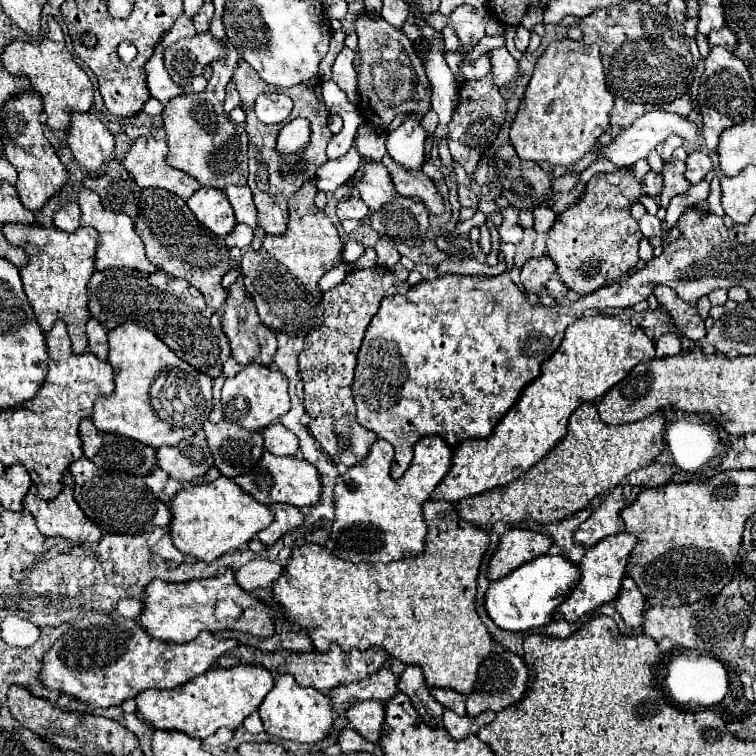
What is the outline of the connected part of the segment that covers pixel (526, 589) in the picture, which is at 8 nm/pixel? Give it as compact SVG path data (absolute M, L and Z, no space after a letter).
M545 554L519 566L507 578L491 582L485 606L489 616L499 628L511 632L527 632L531 628L545 626L553 620L555 610L567 600L571 588L579 582L579 578L581 578L581 568L573 564L569 558L565 558L563 554L557 556Z

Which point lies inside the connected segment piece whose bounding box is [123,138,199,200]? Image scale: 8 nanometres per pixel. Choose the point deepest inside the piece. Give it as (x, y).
(145, 161)

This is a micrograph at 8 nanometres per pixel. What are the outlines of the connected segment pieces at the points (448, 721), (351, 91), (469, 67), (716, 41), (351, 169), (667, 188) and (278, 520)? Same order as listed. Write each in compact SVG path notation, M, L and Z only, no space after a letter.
M445 710L445 714L443 714L443 724L445 724L445 728L449 730L449 734L451 734L455 740L463 740L463 738L467 738L469 734L475 734L475 732L479 730L477 718L459 716L459 714L455 714L453 710Z
M343 48L333 64L333 74L331 80L351 98L351 102L357 104L359 94L357 94L357 72L353 70L353 50Z
M483 54L483 56L479 56L473 62L465 62L465 64L461 64L461 70L463 70L465 80L481 80L481 78L485 78L491 72L489 56Z
M725 26L723 30L715 30L709 34L709 46L723 46L729 52L733 52L737 48L737 34L735 30L731 30L729 26Z
M351 146L351 150L337 160L327 160L315 176L315 184L321 192L335 192L341 184L349 182L351 176L355 174L357 166L361 164L361 154L357 152L355 146Z
M667 160L665 168L663 168L663 178L665 178L665 186L663 186L663 192L661 192L661 206L667 208L669 206L669 200L673 196L679 196L683 192L687 192L691 188L691 182L685 178L685 162L679 162L679 160Z
M271 504L269 508L273 510L275 520L273 520L273 524L271 524L269 528L265 528L265 530L261 530L261 532L257 534L257 538L259 538L265 546L273 546L281 536L285 536L287 532L299 528L299 526L303 524L303 518L305 518L305 514L303 514L299 508L295 508L295 506Z

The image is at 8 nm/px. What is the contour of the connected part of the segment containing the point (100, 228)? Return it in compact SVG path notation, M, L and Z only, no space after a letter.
M81 186L81 192L79 192L79 206L83 212L81 226L93 226L101 236L99 246L97 246L97 254L95 254L95 268L97 270L107 270L107 268L135 268L141 272L155 272L157 270L157 266L151 264L145 256L143 242L135 232L133 218L127 218L127 214L105 210L99 194L95 194L93 190L87 190L85 186Z

